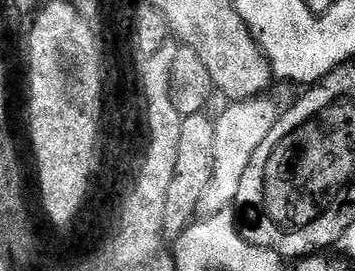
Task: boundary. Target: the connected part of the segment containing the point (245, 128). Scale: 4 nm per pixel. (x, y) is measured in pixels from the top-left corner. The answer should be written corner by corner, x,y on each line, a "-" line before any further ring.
269,96
248,98
242,102
230,101
229,107
215,118
215,172
211,172
211,184
203,191
199,199
198,215
209,218
220,210
232,207
239,196
239,184
243,181
243,172
247,172
247,164
251,164
251,156
255,156
259,144
267,140
271,128
275,128
279,117
279,109

